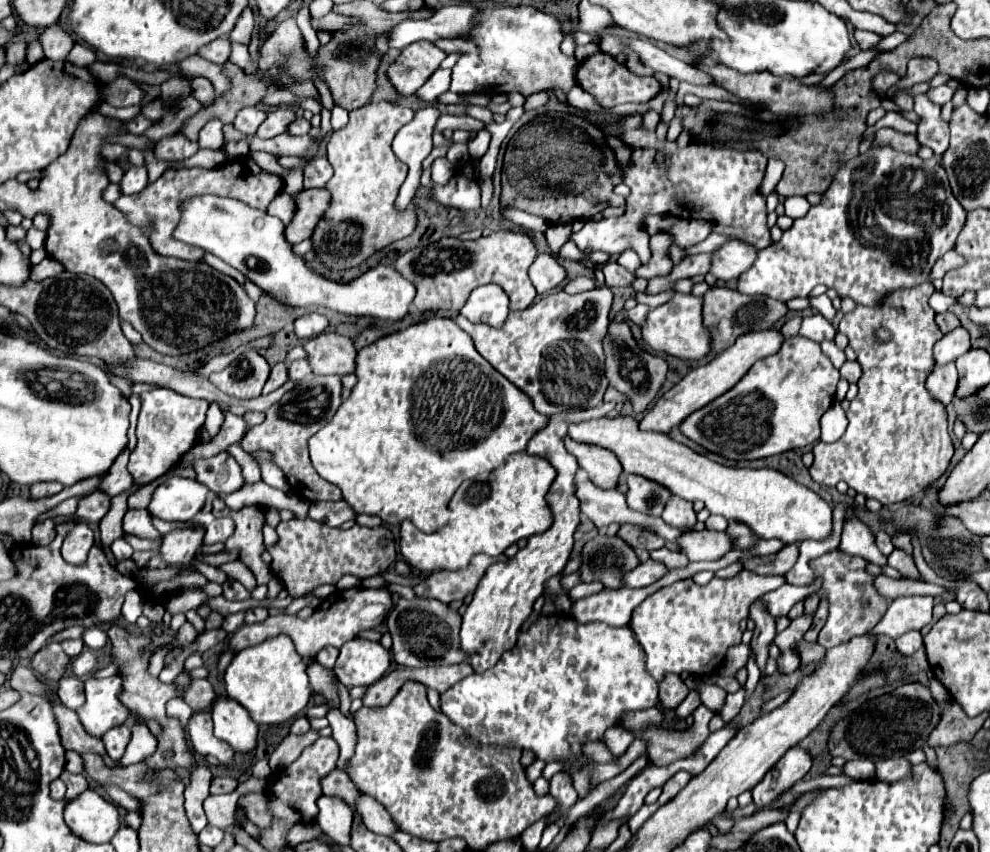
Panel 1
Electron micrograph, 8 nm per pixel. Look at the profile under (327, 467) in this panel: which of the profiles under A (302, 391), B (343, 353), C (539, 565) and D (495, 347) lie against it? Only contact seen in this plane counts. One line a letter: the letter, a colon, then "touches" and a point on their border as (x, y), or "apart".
A: touches (310, 457)
B: touches (355, 362)
C: touches (536, 433)
D: touches (498, 371)

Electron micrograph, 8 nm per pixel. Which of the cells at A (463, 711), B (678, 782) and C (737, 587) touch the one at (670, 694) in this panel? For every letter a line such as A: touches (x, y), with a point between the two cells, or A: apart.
A: touches (657, 694)
B: apart
C: touches (669, 673)

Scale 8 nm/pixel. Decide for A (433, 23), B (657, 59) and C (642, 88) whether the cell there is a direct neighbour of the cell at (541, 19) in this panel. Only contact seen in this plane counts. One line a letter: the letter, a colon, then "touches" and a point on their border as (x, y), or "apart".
A: touches (458, 35)
B: apart
C: touches (575, 75)

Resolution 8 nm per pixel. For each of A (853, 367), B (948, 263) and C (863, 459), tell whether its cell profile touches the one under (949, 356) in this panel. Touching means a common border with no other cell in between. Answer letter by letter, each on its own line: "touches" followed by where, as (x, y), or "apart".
A: apart
B: apart
C: touches (933, 350)

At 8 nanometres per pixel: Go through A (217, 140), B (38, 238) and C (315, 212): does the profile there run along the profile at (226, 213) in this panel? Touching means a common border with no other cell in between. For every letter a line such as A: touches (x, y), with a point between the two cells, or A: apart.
A: apart
B: apart
C: touches (285, 238)

